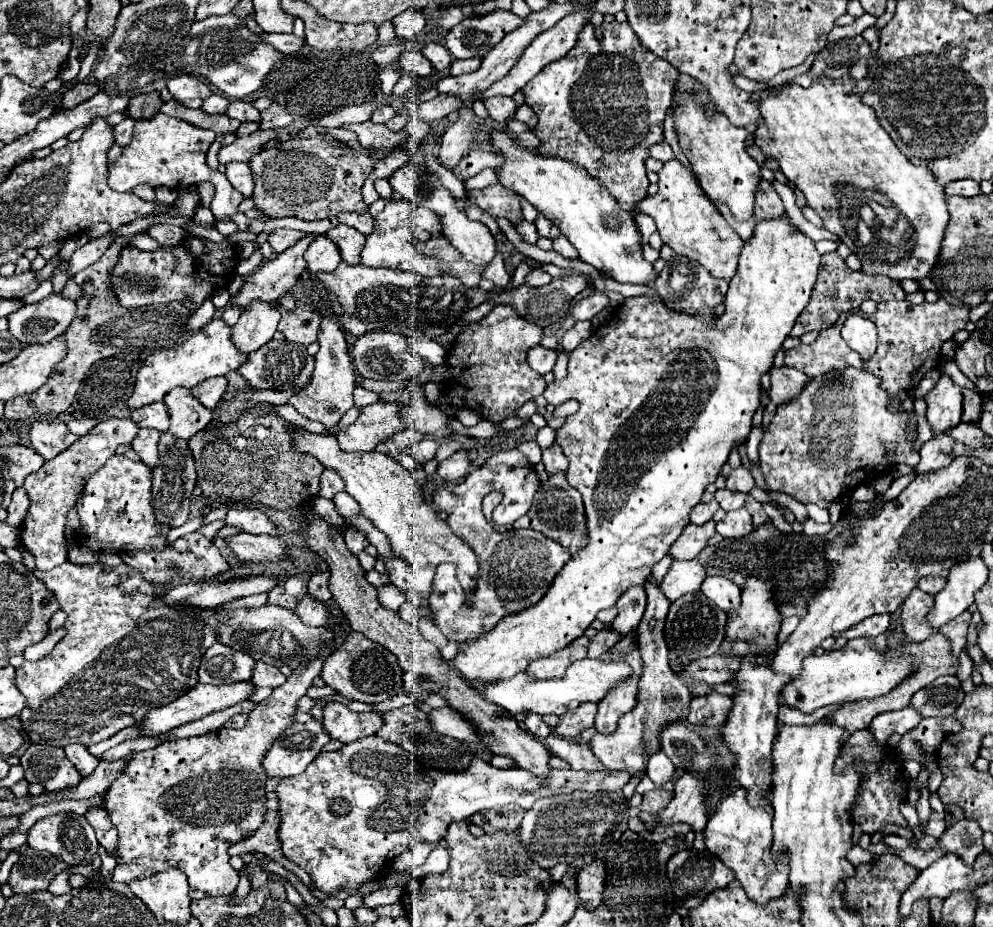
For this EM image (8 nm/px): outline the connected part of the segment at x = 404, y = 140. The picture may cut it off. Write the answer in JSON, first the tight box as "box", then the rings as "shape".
{"box":[341,121,418,152],"shape":[[[366,121],[363,123],[344,124],[341,127],[354,131],[358,136],[359,142],[364,147],[392,149],[396,146],[402,146],[412,152],[418,148],[418,145],[407,132],[392,132],[385,125]]]}

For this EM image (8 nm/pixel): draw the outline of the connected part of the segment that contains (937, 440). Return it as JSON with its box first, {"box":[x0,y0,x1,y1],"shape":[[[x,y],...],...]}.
{"box":[913,434,955,476],"shape":[[[947,434],[933,436],[929,442],[925,442],[923,448],[921,448],[921,460],[913,468],[915,476],[923,476],[927,472],[933,472],[933,470],[939,470],[939,468],[951,464],[953,444],[955,444],[955,440],[951,436],[947,436]]]}

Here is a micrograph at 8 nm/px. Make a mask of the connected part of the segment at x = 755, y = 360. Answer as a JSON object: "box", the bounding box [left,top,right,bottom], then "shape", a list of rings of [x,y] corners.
{"box":[449,218,821,686],"shape":[[[777,218],[777,220],[769,220],[769,222],[759,222],[757,228],[755,228],[753,238],[745,244],[745,248],[741,252],[737,274],[729,282],[729,292],[727,292],[727,298],[725,298],[725,314],[717,320],[717,328],[705,328],[699,318],[693,318],[693,316],[687,316],[687,314],[669,312],[663,306],[663,302],[659,300],[659,296],[635,296],[635,298],[625,298],[623,306],[617,308],[617,312],[613,314],[609,324],[603,326],[603,332],[593,332],[591,338],[581,342],[571,352],[569,368],[567,368],[567,378],[565,380],[549,382],[545,387],[543,396],[548,404],[553,404],[553,406],[559,406],[559,404],[563,404],[567,400],[577,400],[579,406],[581,406],[579,412],[569,416],[567,422],[557,430],[557,442],[563,448],[565,456],[569,458],[567,480],[569,480],[569,484],[573,488],[577,488],[581,492],[583,502],[585,502],[587,548],[583,548],[583,552],[577,552],[561,568],[559,576],[555,576],[555,580],[551,582],[551,592],[547,592],[547,596],[543,596],[543,600],[539,600],[539,604],[535,604],[535,608],[527,608],[527,612],[515,612],[515,616],[505,616],[495,628],[491,628],[491,632],[483,632],[483,636],[477,636],[475,640],[469,640],[469,642],[463,642],[459,646],[459,652],[455,654],[455,658],[449,662],[449,666],[453,666],[453,670],[457,670],[461,676],[465,676],[467,680],[471,680],[477,686],[479,684],[491,684],[495,680],[515,676],[517,672],[527,670],[531,660],[549,656],[549,654],[565,648],[569,642],[577,640],[579,636],[583,636],[583,632],[591,626],[591,622],[595,620],[599,610],[615,606],[617,598],[623,592],[627,592],[635,584],[643,584],[649,578],[651,568],[669,552],[671,544],[679,538],[683,528],[689,524],[691,508],[701,502],[701,494],[705,492],[707,484],[715,482],[715,478],[721,472],[721,466],[727,462],[729,452],[741,440],[745,440],[749,436],[749,432],[751,432],[751,418],[753,418],[755,410],[759,408],[761,376],[765,372],[769,372],[769,368],[773,366],[773,356],[783,346],[783,340],[789,336],[797,316],[803,312],[803,308],[809,302],[811,290],[813,290],[815,280],[817,280],[819,260],[821,260],[821,254],[817,252],[815,242],[811,238],[807,238],[805,234],[799,234],[785,220]]]}

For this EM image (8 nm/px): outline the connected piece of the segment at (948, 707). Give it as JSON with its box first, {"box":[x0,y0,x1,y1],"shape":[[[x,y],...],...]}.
{"box":[911,676,965,718],"shape":[[[941,676],[935,684],[915,692],[911,698],[911,708],[915,708],[921,718],[953,716],[957,706],[963,702],[965,692],[959,686],[957,676]]]}

